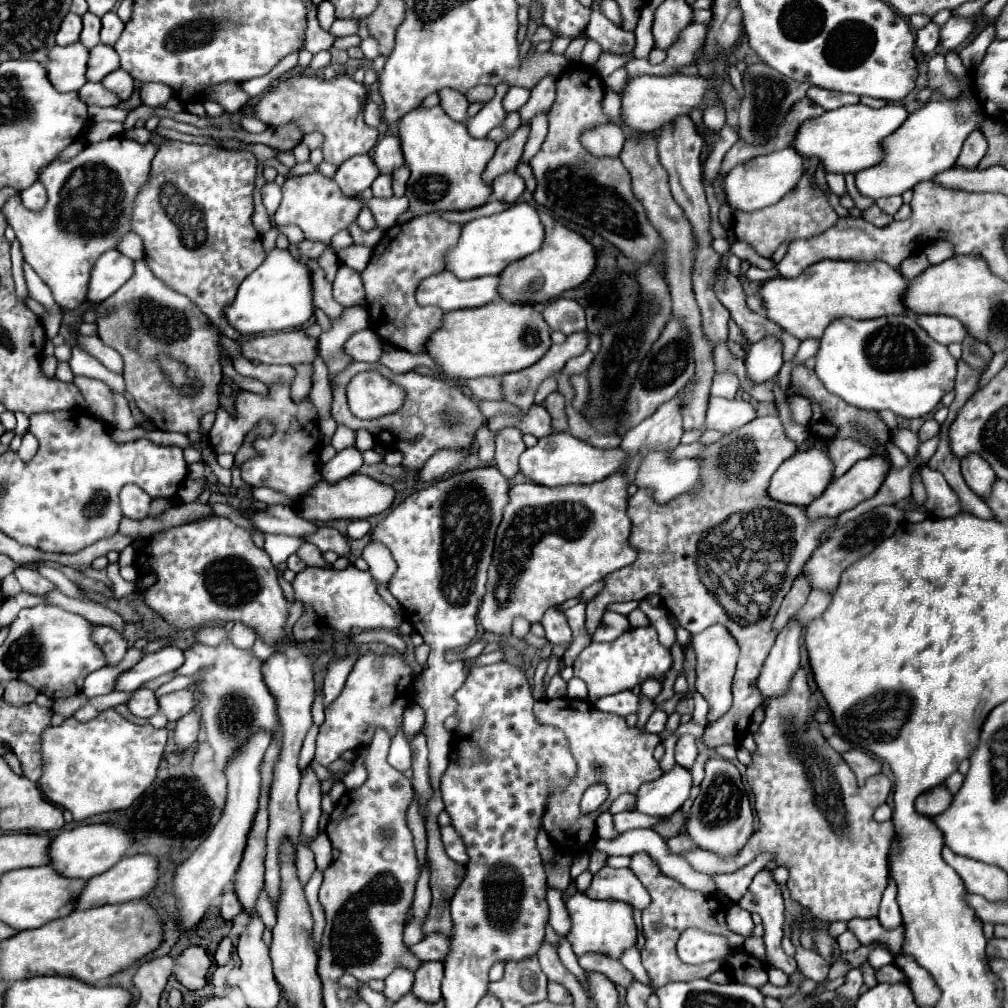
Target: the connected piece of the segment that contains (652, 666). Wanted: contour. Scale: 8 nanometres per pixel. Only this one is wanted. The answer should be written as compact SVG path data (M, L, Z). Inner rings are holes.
M644 626L630 628L628 632L624 632L614 642L608 644L588 644L574 662L574 676L586 682L588 698L594 700L606 694L616 694L620 690L632 690L648 678L664 682L664 676L670 668L672 668L670 650L666 650L658 642L658 634L652 626Z

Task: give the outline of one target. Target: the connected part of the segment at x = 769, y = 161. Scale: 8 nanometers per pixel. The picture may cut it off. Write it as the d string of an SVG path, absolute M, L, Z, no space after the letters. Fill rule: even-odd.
M784 148L780 152L772 152L766 156L756 156L740 166L734 166L724 178L728 206L732 212L756 212L766 206L772 206L798 184L802 172L804 160L792 148Z

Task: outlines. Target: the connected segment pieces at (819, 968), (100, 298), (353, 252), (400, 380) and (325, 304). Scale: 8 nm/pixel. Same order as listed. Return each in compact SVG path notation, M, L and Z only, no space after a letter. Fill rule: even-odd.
M802 946L796 948L796 962L798 962L798 968L802 970L802 974L810 980L816 980L816 982L822 982L826 980L828 976L828 968L830 968L830 962L826 962L820 954L812 952L812 950L804 950Z
M108 250L100 256L92 270L90 288L88 288L88 302L98 304L110 298L128 278L134 274L134 260L126 258L118 250Z
M350 246L340 250L340 262L354 268L356 272L362 272L368 266L372 250L366 250L364 246Z
M352 362L342 374L338 374L332 382L332 394L334 394L334 402L332 402L332 416L338 424L344 424L352 430L364 428L370 434L376 436L376 440L380 444L384 444L386 448L396 448L404 454L402 466L408 470L420 470L420 466L424 466L424 462L440 448L470 448L476 428L480 424L486 422L486 418L480 414L480 408L474 400L466 398L460 390L450 388L446 384L442 384L440 380L428 378L428 376L420 376L416 372L406 372L406 374L392 374L386 366L382 364L364 364L364 362ZM368 370L378 370L384 378L396 382L398 386L404 386L406 392L406 400L402 410L398 410L392 416L384 416L378 420L360 420L356 418L350 408L348 408L348 400L346 400L346 386L352 380L354 374L360 372L368 372Z
M292 244L292 246L290 246L290 254L292 254L296 260L304 262L304 264L308 266L308 270L312 270L314 306L322 308L322 310L328 314L328 318L336 318L336 316L340 316L342 310L344 310L344 306L336 304L336 300L332 298L332 284L326 280L322 266L320 266L316 260L310 260L310 258L304 258L302 254L298 254L298 244Z

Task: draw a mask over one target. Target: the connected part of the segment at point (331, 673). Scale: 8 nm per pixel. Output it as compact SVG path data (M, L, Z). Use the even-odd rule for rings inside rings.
M338 658L334 660L330 666L328 666L328 674L326 674L326 680L324 680L324 706L328 706L340 692L342 692L342 686L346 682L346 676L350 674L352 666L354 666L356 658Z

